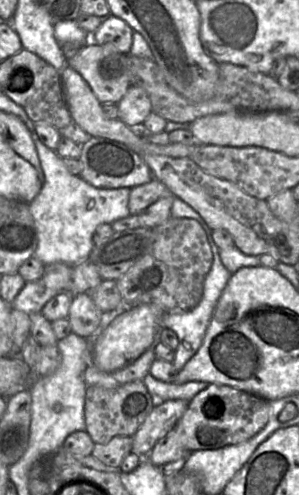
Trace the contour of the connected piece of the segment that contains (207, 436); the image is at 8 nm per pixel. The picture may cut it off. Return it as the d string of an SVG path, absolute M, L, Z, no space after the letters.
M209 384L189 402L175 428L188 452L214 450L252 438L266 426L269 414L269 401L230 386Z

